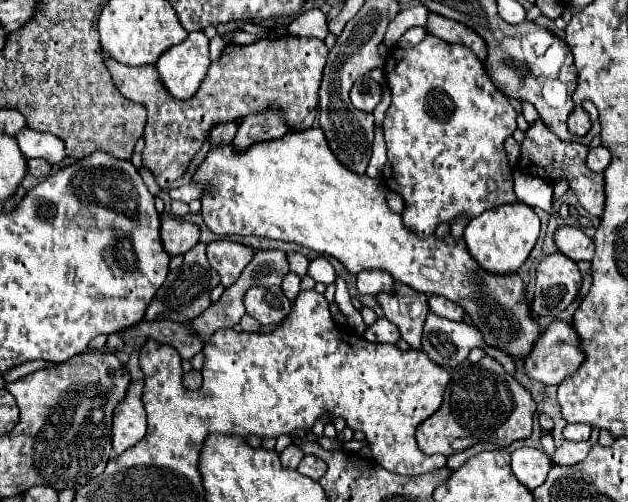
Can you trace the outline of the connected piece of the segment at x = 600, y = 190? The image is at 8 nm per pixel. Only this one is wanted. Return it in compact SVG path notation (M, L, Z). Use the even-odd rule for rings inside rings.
M536 120L530 124L524 142L520 144L520 160L518 170L536 178L542 178L546 182L558 182L566 180L574 196L580 200L584 210L588 214L600 216L604 210L604 176L600 172L592 172L586 166L586 154L590 146L576 144L576 142L562 142L556 134L552 134L542 120Z

